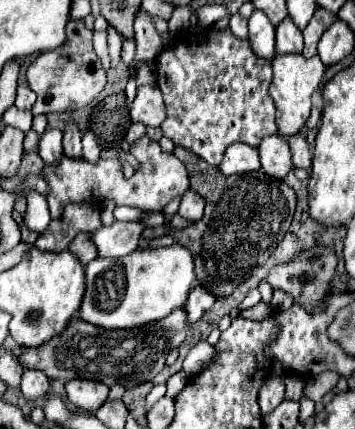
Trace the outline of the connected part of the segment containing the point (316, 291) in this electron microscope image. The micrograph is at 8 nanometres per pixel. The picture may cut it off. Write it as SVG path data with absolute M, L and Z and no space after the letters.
M315 247L315 249L301 251L301 253L295 255L295 259L293 259L291 263L287 263L287 265L275 265L275 267L269 271L267 283L269 283L273 289L283 289L283 291L291 293L293 299L295 299L299 305L313 307L313 305L321 303L321 301L325 299L325 295L329 293L335 267L337 267L337 257L335 257L333 249L331 249L331 247Z

